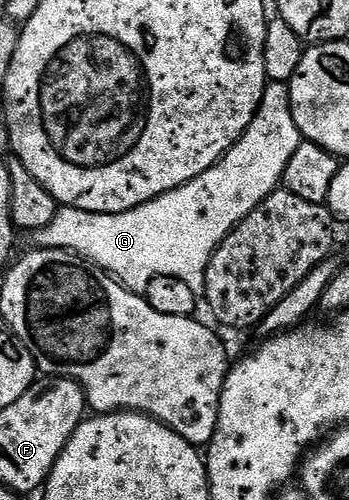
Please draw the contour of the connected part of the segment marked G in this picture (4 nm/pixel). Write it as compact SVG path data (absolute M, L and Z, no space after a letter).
M269 81L257 109L257 116L253 118L245 134L227 150L225 156L220 157L207 171L203 171L203 175L126 213L92 213L58 208L55 219L51 219L49 226L40 231L40 244L46 249L68 249L78 257L92 261L133 293L144 294L151 279L159 275L171 275L183 279L187 287L191 287L191 291L204 294L205 272L213 253L244 217L251 215L251 211L255 211L255 207L259 207L259 203L263 203L267 195L279 188L287 171L287 162L291 160L291 155L295 155L295 147L299 147L302 140L301 132L295 127L295 119L291 115L288 84Z

